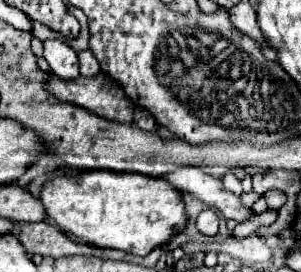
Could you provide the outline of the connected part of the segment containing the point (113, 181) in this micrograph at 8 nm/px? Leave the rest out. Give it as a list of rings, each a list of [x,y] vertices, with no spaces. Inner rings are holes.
[[[80,173],[76,177],[56,177],[48,181],[40,195],[46,213],[68,235],[80,237],[94,247],[120,249],[132,255],[148,255],[154,247],[166,245],[170,237],[188,225],[182,193],[166,183],[142,173]]]

